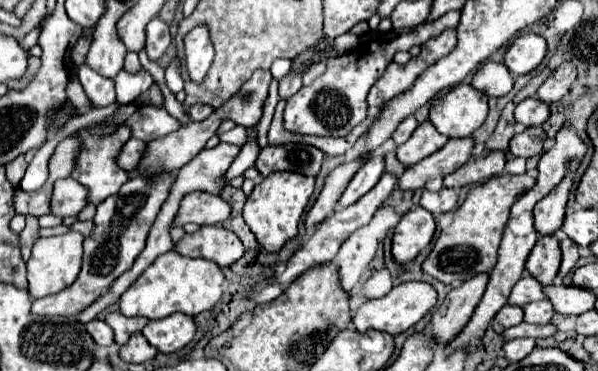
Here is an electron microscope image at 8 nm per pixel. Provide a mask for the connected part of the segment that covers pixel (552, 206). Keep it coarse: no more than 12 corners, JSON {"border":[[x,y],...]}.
{"border":[[580,159],[566,177],[534,207],[540,235],[560,229]]}

